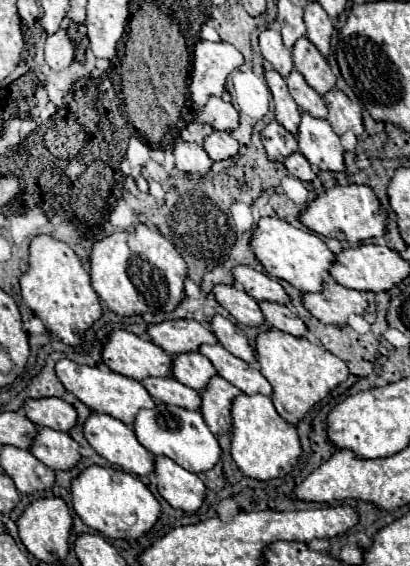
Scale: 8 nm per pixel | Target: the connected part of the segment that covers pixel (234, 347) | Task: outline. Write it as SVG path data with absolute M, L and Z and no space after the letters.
M214 315L212 321L210 321L210 327L212 327L212 333L216 335L218 343L226 351L230 351L232 355L236 355L244 361L254 361L256 359L252 345L248 343L244 331L236 323L232 323L230 319L226 319L222 315Z

